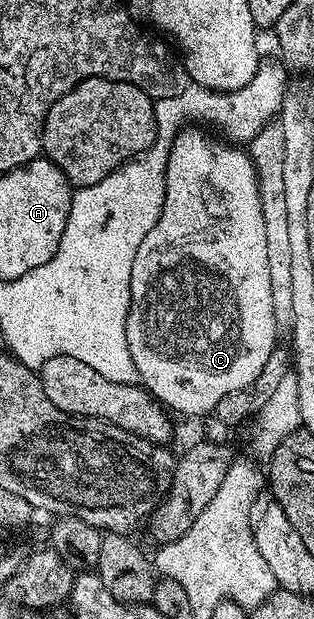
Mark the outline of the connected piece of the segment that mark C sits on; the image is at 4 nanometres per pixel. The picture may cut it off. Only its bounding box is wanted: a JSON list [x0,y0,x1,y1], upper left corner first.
[126,125,278,415]

